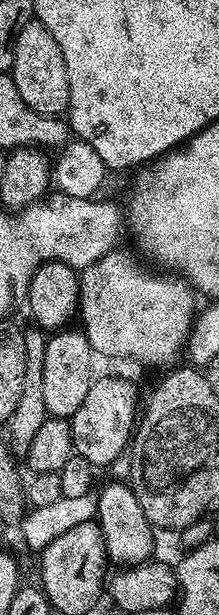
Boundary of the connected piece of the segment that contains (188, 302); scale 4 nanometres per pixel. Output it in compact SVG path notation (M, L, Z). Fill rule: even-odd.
M106 255L79 271L77 315L80 320L83 318L81 330L96 356L108 355L111 359L132 359L147 367L163 367L188 346L197 315L196 296L184 282L154 283L126 271L117 256Z

